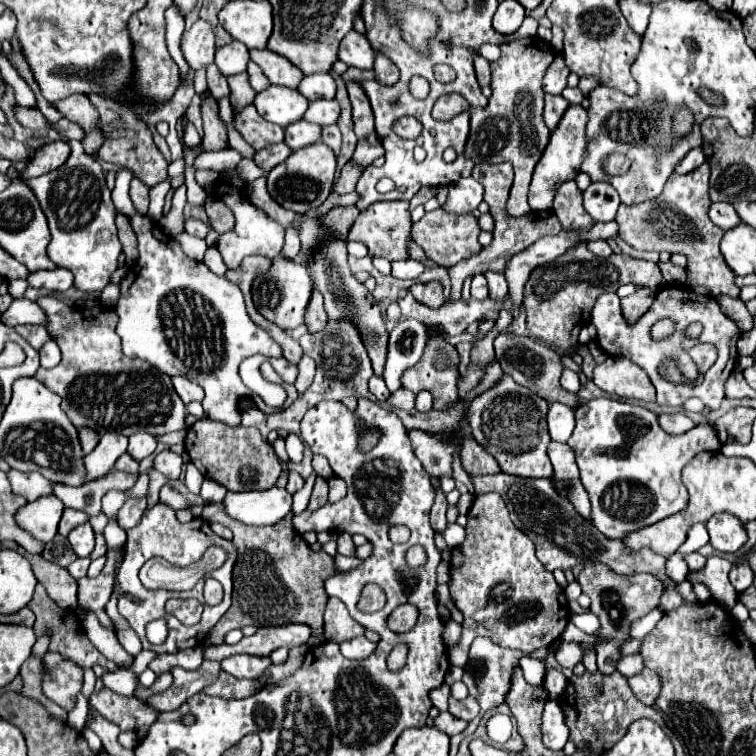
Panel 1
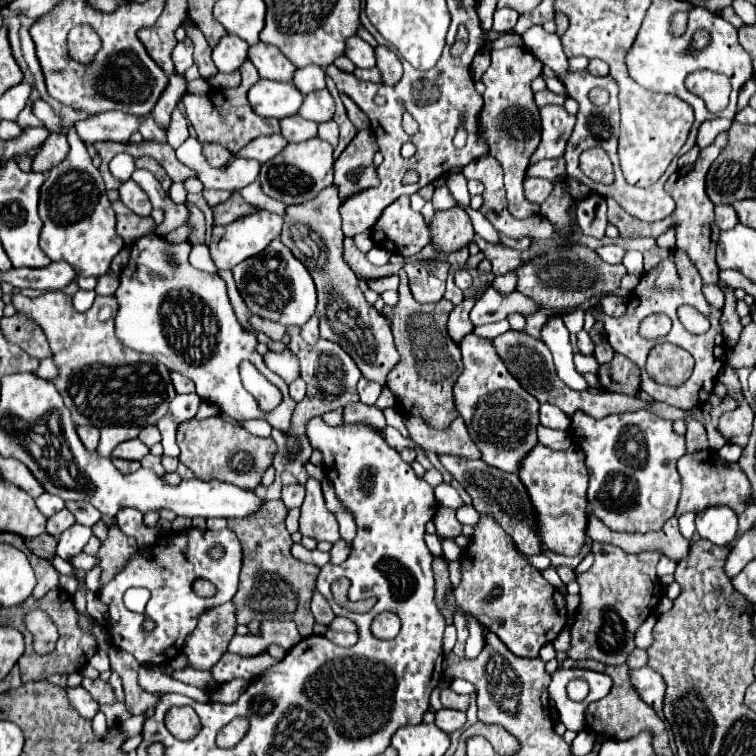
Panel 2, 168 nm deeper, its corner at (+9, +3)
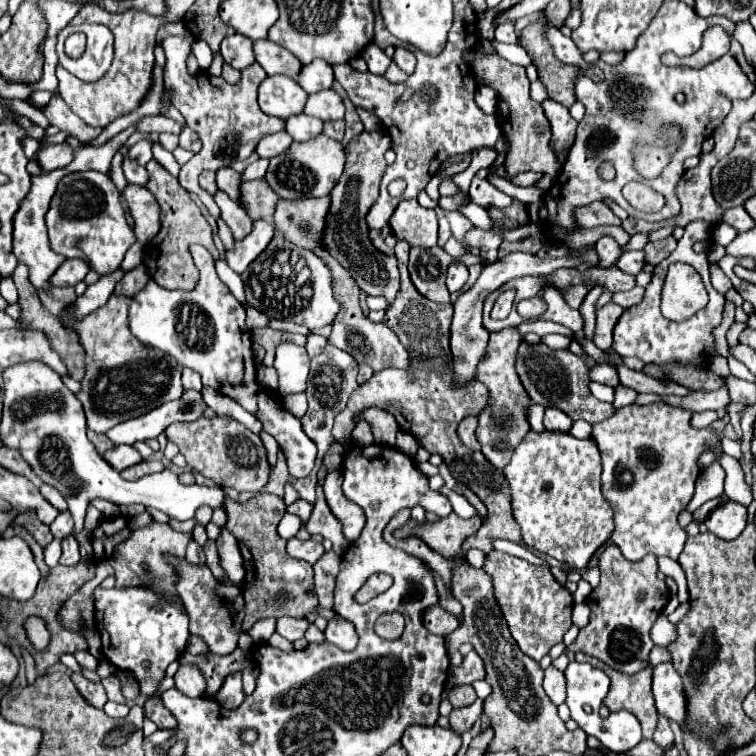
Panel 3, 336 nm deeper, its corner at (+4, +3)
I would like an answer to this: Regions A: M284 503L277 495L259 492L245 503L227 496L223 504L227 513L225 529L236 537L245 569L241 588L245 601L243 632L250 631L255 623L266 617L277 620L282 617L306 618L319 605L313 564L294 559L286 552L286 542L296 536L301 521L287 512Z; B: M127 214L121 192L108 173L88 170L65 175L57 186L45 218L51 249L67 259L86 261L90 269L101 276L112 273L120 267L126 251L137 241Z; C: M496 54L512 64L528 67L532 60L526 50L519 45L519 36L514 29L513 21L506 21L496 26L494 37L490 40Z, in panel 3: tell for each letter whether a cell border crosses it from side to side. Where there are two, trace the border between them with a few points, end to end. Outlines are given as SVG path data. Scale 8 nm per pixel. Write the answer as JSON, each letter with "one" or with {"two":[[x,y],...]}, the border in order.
{"A":{"two":[[286,511],[276,528],[277,534],[286,540]]},"B":"one","C":{"two":[[493,38],[500,42],[516,42],[518,44]]}}

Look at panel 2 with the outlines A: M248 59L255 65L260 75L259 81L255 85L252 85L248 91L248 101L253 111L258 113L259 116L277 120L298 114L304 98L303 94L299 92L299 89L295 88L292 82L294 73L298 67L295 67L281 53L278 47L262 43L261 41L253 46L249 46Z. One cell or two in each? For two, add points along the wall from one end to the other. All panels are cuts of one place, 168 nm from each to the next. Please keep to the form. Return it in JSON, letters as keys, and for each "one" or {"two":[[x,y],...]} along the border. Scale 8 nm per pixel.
{"A":{"two":[[260,78],[276,80],[291,82]]}}

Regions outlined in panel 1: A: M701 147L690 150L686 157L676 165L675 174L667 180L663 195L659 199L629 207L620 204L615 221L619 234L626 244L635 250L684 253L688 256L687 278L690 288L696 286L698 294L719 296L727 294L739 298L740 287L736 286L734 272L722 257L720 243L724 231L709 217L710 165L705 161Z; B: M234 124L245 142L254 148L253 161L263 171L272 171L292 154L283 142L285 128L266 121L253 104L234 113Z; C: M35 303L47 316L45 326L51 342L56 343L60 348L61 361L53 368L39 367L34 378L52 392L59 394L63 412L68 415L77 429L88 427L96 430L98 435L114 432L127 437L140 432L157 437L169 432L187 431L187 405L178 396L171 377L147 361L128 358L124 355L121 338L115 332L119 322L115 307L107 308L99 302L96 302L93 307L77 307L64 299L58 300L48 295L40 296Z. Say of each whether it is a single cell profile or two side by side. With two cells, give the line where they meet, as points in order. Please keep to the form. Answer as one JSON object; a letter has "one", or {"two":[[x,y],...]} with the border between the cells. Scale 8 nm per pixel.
{"A":{"two":[[705,161],[691,171],[683,174],[675,173]]},"B":{"two":[[282,141],[272,143],[255,151]]},"C":"one"}

